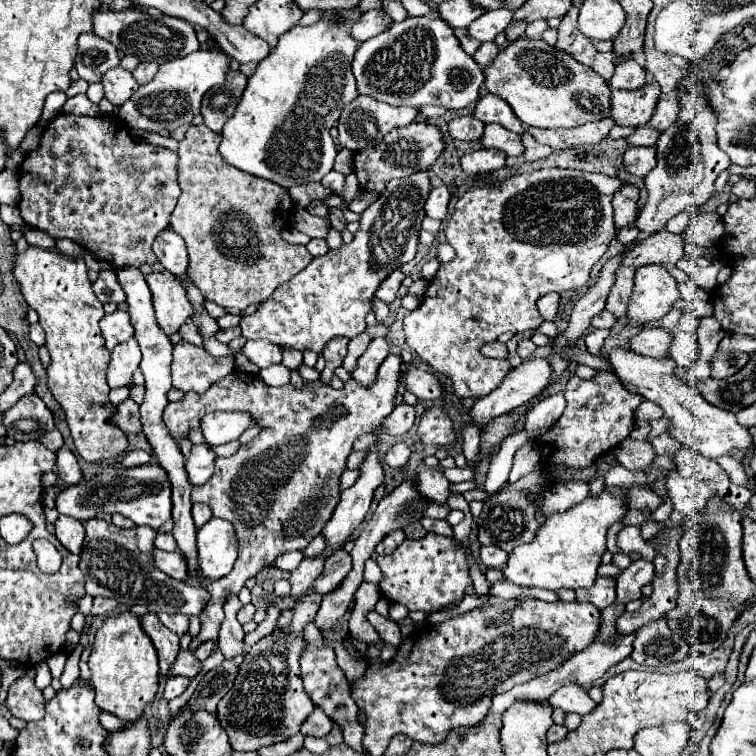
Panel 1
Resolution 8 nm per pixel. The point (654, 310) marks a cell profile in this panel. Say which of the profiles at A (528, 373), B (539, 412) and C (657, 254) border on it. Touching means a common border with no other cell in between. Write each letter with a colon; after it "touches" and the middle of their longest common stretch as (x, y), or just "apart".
A: apart
B: apart
C: touches (663, 266)

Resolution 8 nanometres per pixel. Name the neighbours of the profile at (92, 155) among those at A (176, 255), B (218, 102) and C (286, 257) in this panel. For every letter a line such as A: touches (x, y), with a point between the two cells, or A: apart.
A: touches (154, 241)
B: apart
C: touches (179, 187)

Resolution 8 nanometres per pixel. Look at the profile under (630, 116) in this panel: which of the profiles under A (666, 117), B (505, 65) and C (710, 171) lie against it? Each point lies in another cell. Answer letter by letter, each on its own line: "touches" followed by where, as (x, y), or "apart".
A: touches (655, 108)
B: touches (610, 102)
C: apart

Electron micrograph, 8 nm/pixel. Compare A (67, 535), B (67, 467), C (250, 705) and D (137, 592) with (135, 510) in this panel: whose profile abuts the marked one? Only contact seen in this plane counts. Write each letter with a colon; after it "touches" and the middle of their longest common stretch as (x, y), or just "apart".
A: touches (71, 517)
B: touches (75, 484)
C: apart
D: touches (147, 527)

